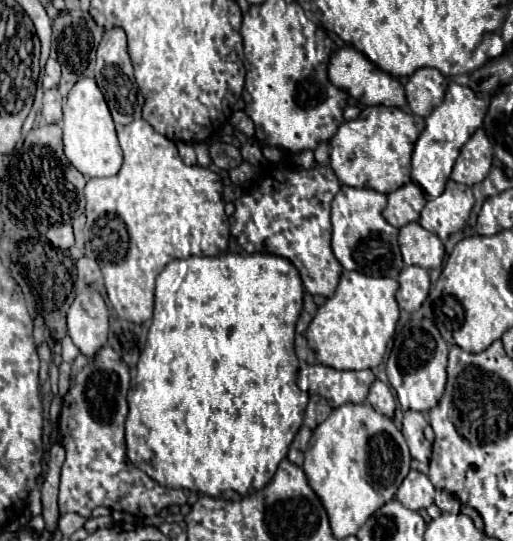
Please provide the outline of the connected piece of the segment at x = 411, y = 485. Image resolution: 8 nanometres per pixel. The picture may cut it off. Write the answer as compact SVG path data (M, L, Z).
M410 469L410 473L406 475L406 479L402 481L398 493L396 493L396 499L408 507L408 509L426 509L434 503L434 485L430 483L430 479L416 471L416 469Z

